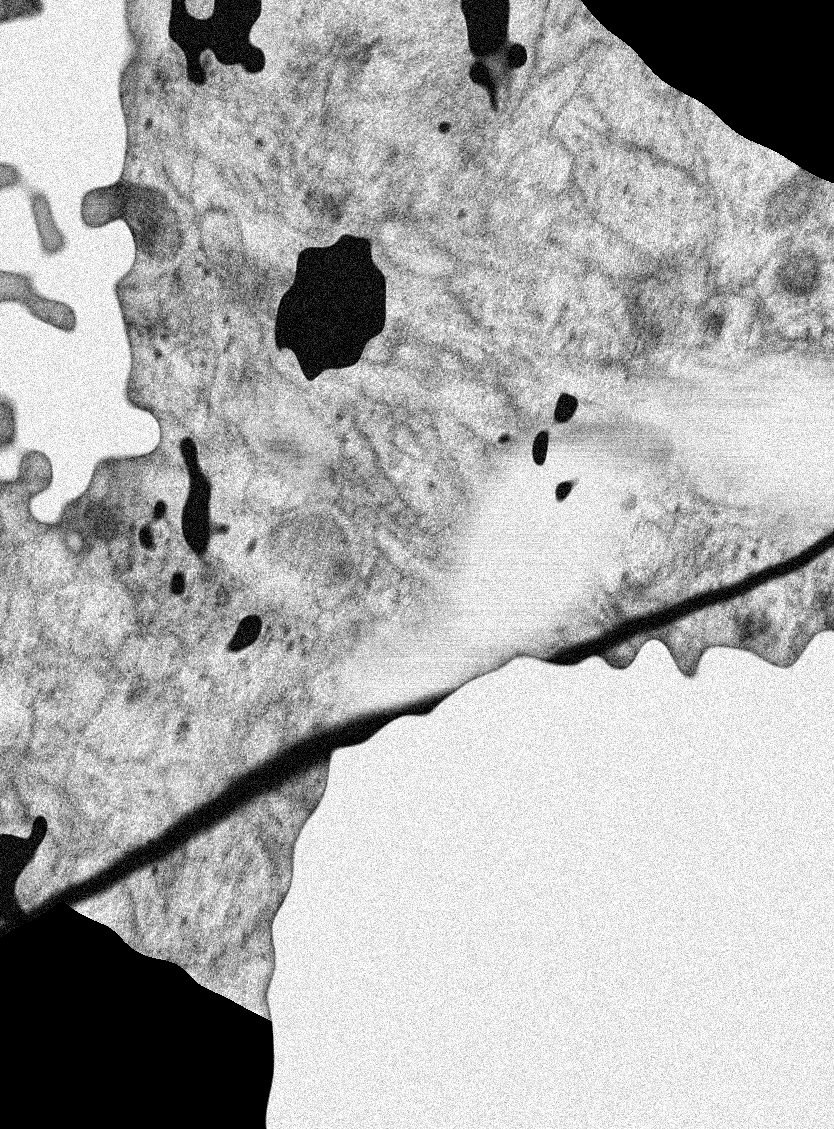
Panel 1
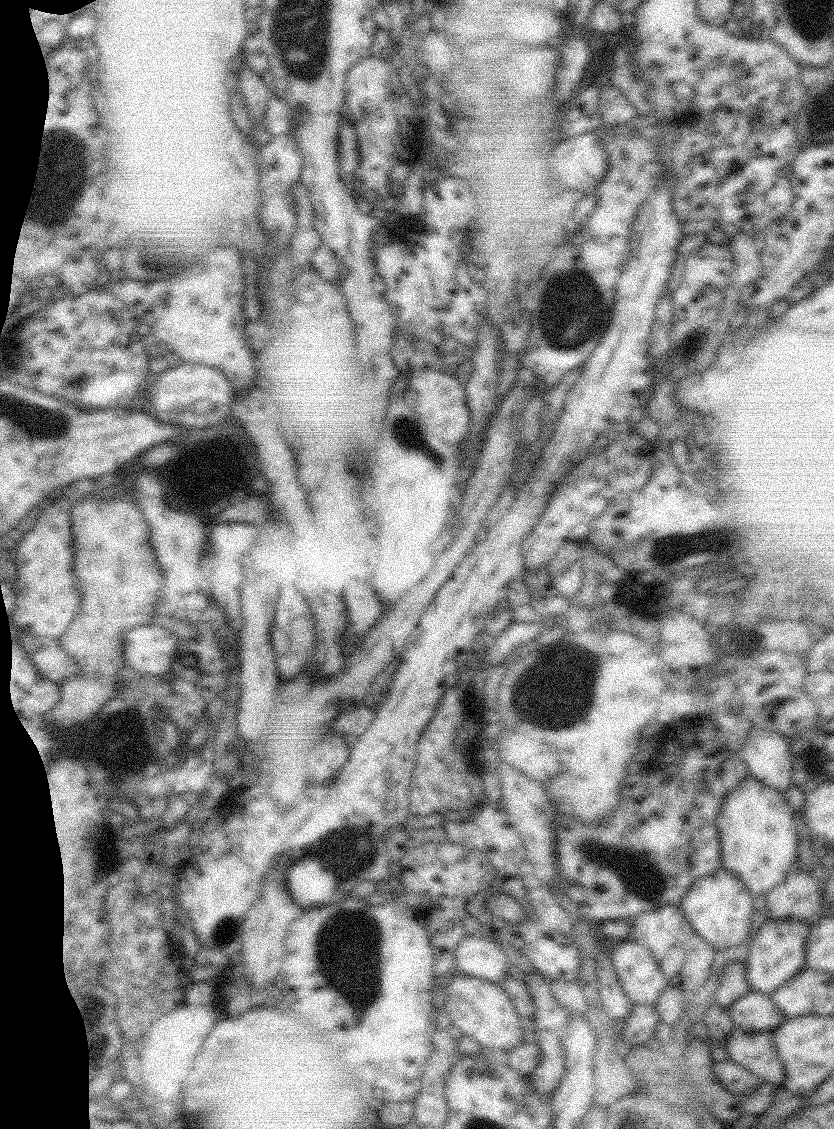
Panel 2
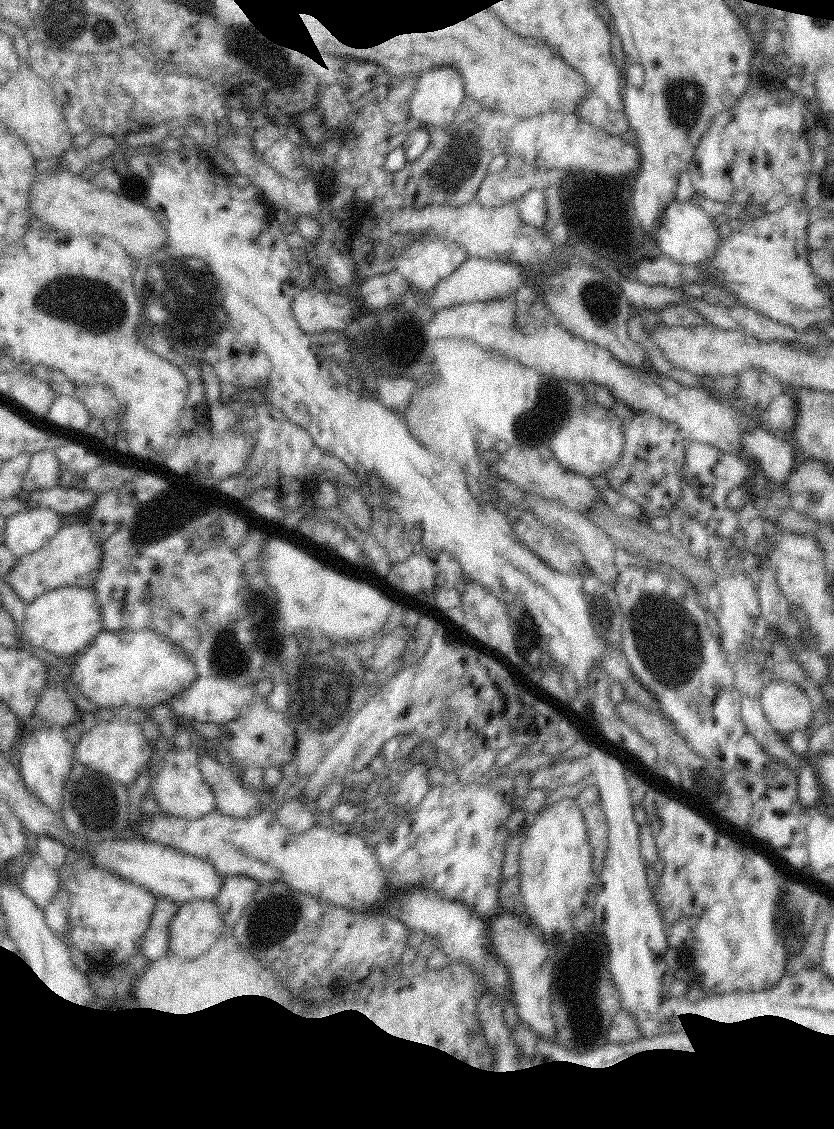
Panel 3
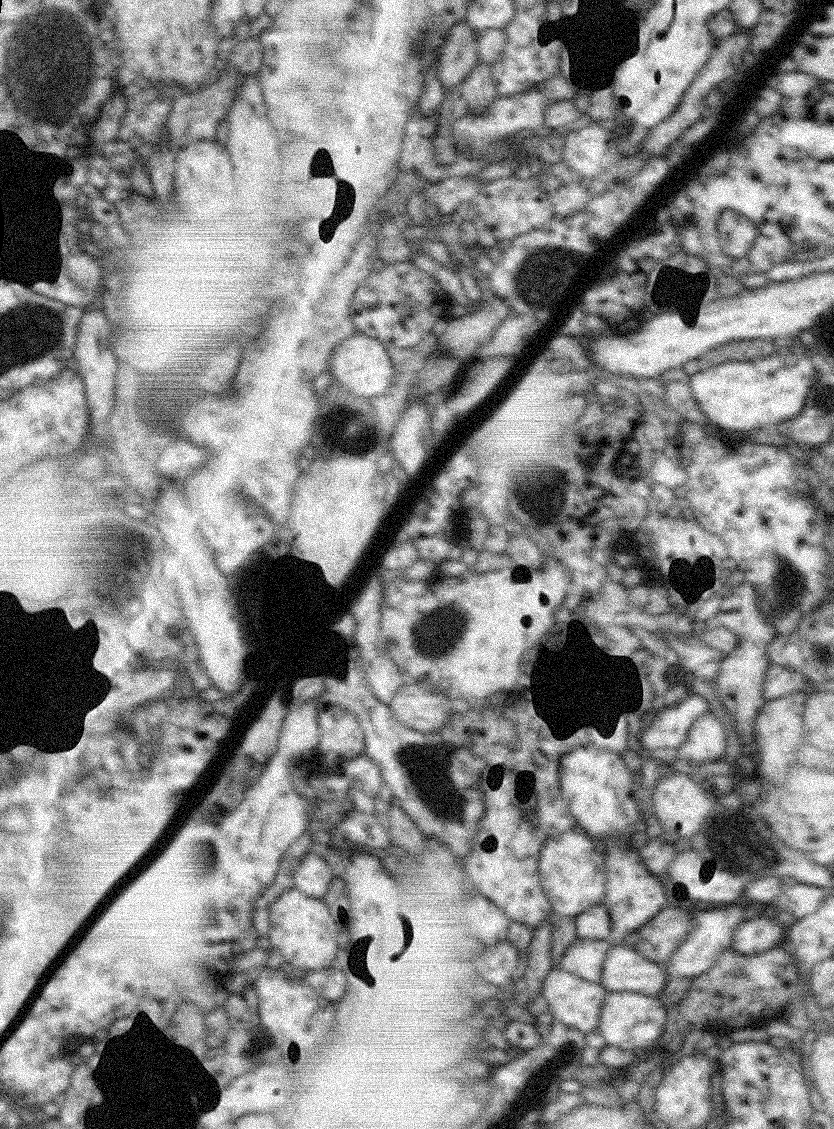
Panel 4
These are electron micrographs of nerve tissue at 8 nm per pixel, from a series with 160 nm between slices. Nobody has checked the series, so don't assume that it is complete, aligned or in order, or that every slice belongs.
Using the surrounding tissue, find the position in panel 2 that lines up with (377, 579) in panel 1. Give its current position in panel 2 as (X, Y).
(559, 619)

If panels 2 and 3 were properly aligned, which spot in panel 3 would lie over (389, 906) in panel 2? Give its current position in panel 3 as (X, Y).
(124, 350)

